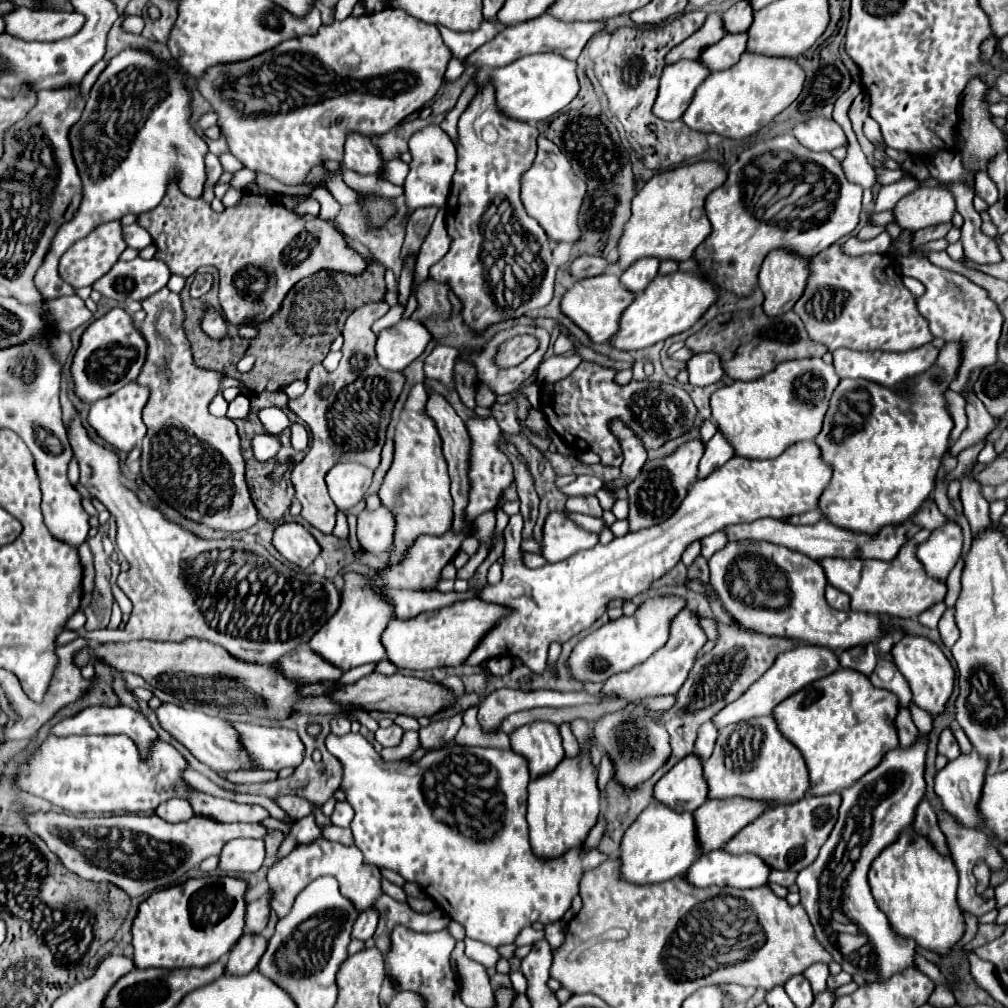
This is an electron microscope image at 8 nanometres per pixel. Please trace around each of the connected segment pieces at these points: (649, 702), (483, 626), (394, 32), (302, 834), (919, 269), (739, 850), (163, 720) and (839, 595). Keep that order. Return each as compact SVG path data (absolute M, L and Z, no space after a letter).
M654 696L654 698L644 698L644 706L648 706L648 710L668 710L674 704L674 696Z
M472 598L436 612L420 614L412 620L392 618L382 634L382 644L388 660L398 668L428 670L440 666L462 666L464 658L468 658L468 654L480 644L480 638L484 638L484 634L488 634L488 630L492 630L492 626L510 612L512 610L508 610L508 606L496 606L492 602Z
M384 8L382 12L362 14L358 18L356 16L348 16L342 22L334 20L328 26L322 24L316 34L306 34L306 36L300 36L300 38L284 40L284 42L280 42L280 46L274 46L272 50L268 50L264 54L258 54L256 58L248 58L246 62L230 62L228 66L212 66L212 70L204 72L204 78L196 80L196 88L210 102L212 110L218 114L218 128L222 130L230 152L244 164L244 168L254 170L254 172L264 172L264 174L276 178L278 182L282 182L286 186L300 186L314 166L324 164L328 160L342 162L344 138L348 134L352 134L352 130L360 130L360 134L368 134L368 138L384 136L402 118L406 118L408 114L420 110L426 102L430 102L434 98L434 94L438 92L438 88L442 86L442 78L444 78L444 72L448 68L448 60L450 58L452 58L452 52L442 42L440 30L436 30L434 24L420 22L420 20L412 18L410 14L406 14L404 10Z
M310 814L310 816L306 816L306 818L296 820L296 822L290 826L290 832L284 836L284 842L282 842L282 844L280 844L280 848L278 848L276 860L284 858L292 848L296 848L296 844L312 842L314 838L320 837L322 837L322 833L319 827L316 826L314 814Z
M908 254L904 258L898 258L898 266L902 274L918 278L926 286L926 294L918 298L918 308L930 324L930 332L936 338L944 338L946 342L960 342L960 348L962 348L960 367L950 386L952 390L960 392L964 388L966 378L969 378L974 368L990 366L996 362L996 344L998 344L1002 322L1004 322L1002 312L998 304L994 304L988 298L984 288L972 284L968 278L960 274L942 270L924 258L916 258L914 254Z
M832 792L826 796L804 796L800 802L792 802L788 806L776 806L774 810L766 810L744 826L724 848L728 854L756 854L760 856L770 868L776 870L792 870L800 872L804 866L812 864L820 846L826 842L828 834L832 832L836 818L838 818L838 806L840 806L840 794Z
M162 704L158 710L158 720L164 730L168 730L178 742L182 742L200 762L208 764L212 770L226 774L226 772L236 772L244 770L248 772L248 766L240 762L240 744L236 740L236 730L232 730L230 724L226 724L220 718L206 716L204 712L198 710L184 710L176 704Z
M826 586L826 602L828 602L834 610L848 610L848 608L850 608L850 598L848 598L848 594L836 590L834 586Z

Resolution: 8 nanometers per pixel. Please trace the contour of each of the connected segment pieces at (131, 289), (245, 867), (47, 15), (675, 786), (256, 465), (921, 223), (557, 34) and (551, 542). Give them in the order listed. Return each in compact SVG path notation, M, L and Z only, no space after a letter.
M134 258L132 262L116 262L108 274L92 284L92 288L102 296L118 302L142 302L144 298L150 298L152 294L162 290L168 284L168 278L170 270L168 266L164 266L164 262L158 262L154 258Z
M232 840L218 856L222 874L256 872L264 862L264 840Z
M16 8L4 16L6 32L22 40L54 42L74 36L86 22L80 12L54 12L54 10L30 10Z
M696 754L672 766L654 786L654 800L672 806L676 812L694 812L706 802L702 760Z
M244 448L246 456L246 482L254 500L254 506L266 522L278 522L294 500L294 488L290 480L272 482L264 470L264 462L250 456L250 448Z
M944 184L932 188L916 188L914 192L900 198L894 208L898 226L908 230L950 222L954 212L956 202Z
M542 14L538 18L532 18L528 22L520 22L514 26L504 28L502 32L498 32L498 36L492 42L486 42L484 46L480 46L476 52L472 52L464 64L470 64L474 68L484 68L484 66L508 66L510 62L528 56L528 54L560 54L568 60L576 60L578 54L582 52L584 44L588 42L588 38L598 32L600 28L604 28L604 22L560 22L550 14Z
M562 512L548 514L542 538L542 556L548 562L566 560L572 554L592 548L596 544L598 544L598 534L578 528L568 518L564 518Z

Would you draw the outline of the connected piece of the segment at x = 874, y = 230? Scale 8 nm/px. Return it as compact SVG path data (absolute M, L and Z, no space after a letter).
M868 220L857 236L860 240L871 240L883 231L885 231L885 227L872 225L871 221Z

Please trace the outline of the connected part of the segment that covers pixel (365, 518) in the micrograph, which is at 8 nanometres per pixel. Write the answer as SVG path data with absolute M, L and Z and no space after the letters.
M380 506L376 510L362 510L358 514L360 546L374 556L388 550L394 538L394 522L394 514L386 506Z

